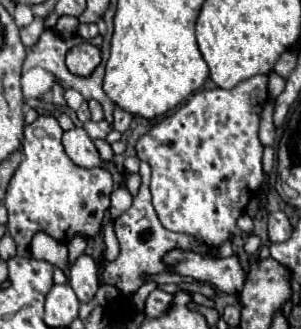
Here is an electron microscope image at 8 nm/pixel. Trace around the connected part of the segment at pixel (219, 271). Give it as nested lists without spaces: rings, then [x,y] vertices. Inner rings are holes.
[[[173,248],[163,256],[163,264],[181,276],[193,276],[201,282],[211,282],[223,292],[239,292],[243,288],[245,272],[237,256],[211,258],[201,252]]]

